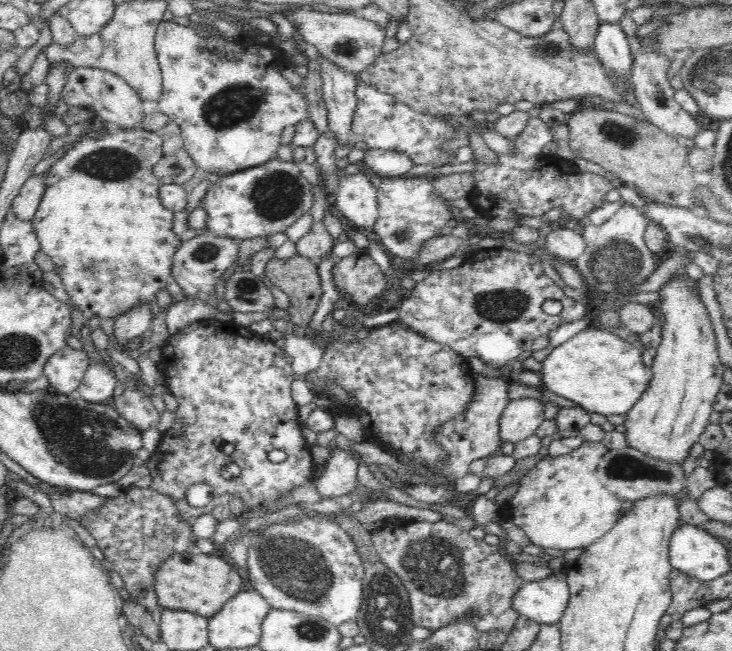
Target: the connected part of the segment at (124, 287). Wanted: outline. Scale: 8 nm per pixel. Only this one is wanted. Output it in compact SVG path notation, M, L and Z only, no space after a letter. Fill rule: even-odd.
M108 126L107 130L92 132L82 135L74 148L56 162L47 172L45 194L42 203L31 221L31 228L36 233L40 248L54 261L58 267L58 274L62 279L66 292L72 302L77 305L87 316L102 318L118 318L120 314L140 306L142 302L150 305L155 302L156 294L166 289L172 280L173 258L176 250L180 248L180 237L174 233L174 213L167 210L161 202L159 188L162 186L159 179L154 175L153 168L163 158L163 139L160 135L145 130L122 130L121 127Z

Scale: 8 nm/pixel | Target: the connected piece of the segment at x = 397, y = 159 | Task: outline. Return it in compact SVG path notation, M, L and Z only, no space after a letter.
M381 149L365 150L363 164L382 178L403 177L415 166L406 154Z

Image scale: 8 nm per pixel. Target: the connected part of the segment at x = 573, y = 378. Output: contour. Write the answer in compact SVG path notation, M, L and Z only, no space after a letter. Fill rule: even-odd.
M586 327L554 347L541 362L540 376L545 388L572 400L588 413L626 415L648 390L652 369L642 362L643 349L628 343L607 328Z

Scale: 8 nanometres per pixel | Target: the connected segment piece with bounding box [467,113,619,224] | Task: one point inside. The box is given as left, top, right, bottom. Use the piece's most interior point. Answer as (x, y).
(528, 183)

